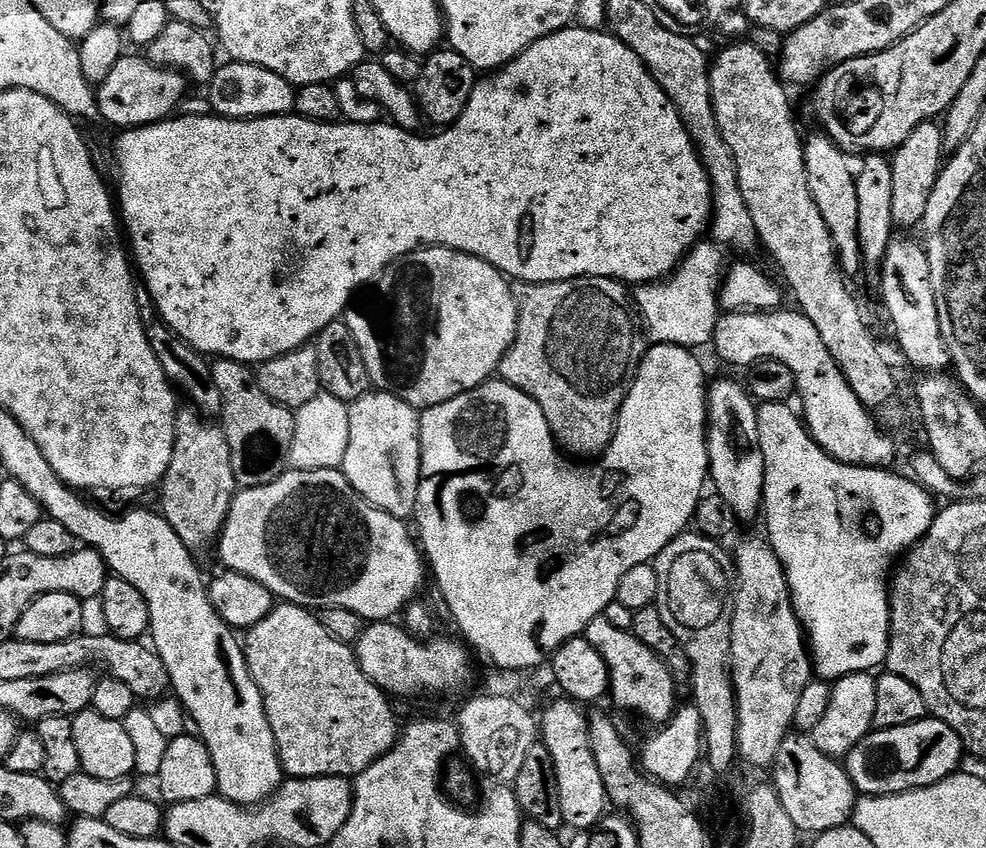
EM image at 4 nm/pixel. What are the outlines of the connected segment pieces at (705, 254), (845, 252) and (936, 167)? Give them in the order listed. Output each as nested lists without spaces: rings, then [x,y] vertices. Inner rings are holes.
[[[701,242],[685,256],[673,275],[635,289],[634,303],[652,344],[673,344],[689,350],[712,344],[716,321],[722,315],[720,282],[726,271],[723,255],[715,243]]]
[[[817,134],[804,140],[804,161],[810,194],[826,222],[836,247],[840,267],[845,273],[860,272],[862,268],[858,236],[857,173],[848,165],[849,153],[835,144],[829,136]]]
[[[929,122],[918,126],[902,146],[891,153],[890,161],[893,172],[893,222],[897,229],[919,229],[924,222],[926,206],[930,202],[930,194],[934,194],[934,186],[940,177],[940,169],[946,163],[944,146],[944,129],[939,123]]]

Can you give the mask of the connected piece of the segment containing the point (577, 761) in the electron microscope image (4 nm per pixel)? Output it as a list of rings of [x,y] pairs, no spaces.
[[[559,698],[544,713],[538,716],[539,735],[550,750],[554,762],[558,802],[562,806],[562,818],[572,830],[587,830],[596,827],[610,808],[606,786],[602,782],[602,770],[594,762],[594,750],[590,746],[589,717],[577,701]]]

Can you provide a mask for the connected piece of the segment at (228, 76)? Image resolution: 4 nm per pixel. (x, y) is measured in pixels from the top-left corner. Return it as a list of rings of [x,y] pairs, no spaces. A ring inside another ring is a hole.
[[[229,61],[219,65],[214,78],[207,87],[211,111],[231,120],[248,120],[258,117],[283,116],[291,113],[296,104],[296,88],[284,78],[249,63]]]

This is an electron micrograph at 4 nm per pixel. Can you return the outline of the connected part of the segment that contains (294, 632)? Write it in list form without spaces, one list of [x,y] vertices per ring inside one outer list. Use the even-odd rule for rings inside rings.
[[[277,603],[258,626],[247,629],[242,643],[248,669],[262,694],[270,730],[274,730],[285,777],[355,778],[396,745],[393,701],[366,678],[353,645],[331,636],[315,611]]]

